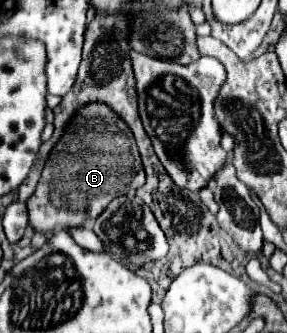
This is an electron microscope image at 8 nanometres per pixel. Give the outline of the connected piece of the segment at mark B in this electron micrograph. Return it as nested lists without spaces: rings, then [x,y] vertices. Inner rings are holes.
[[[89,102],[79,108],[51,148],[37,190],[27,202],[29,222],[39,232],[83,226],[89,218],[97,218],[113,198],[145,184],[143,164],[129,126],[103,102]]]

